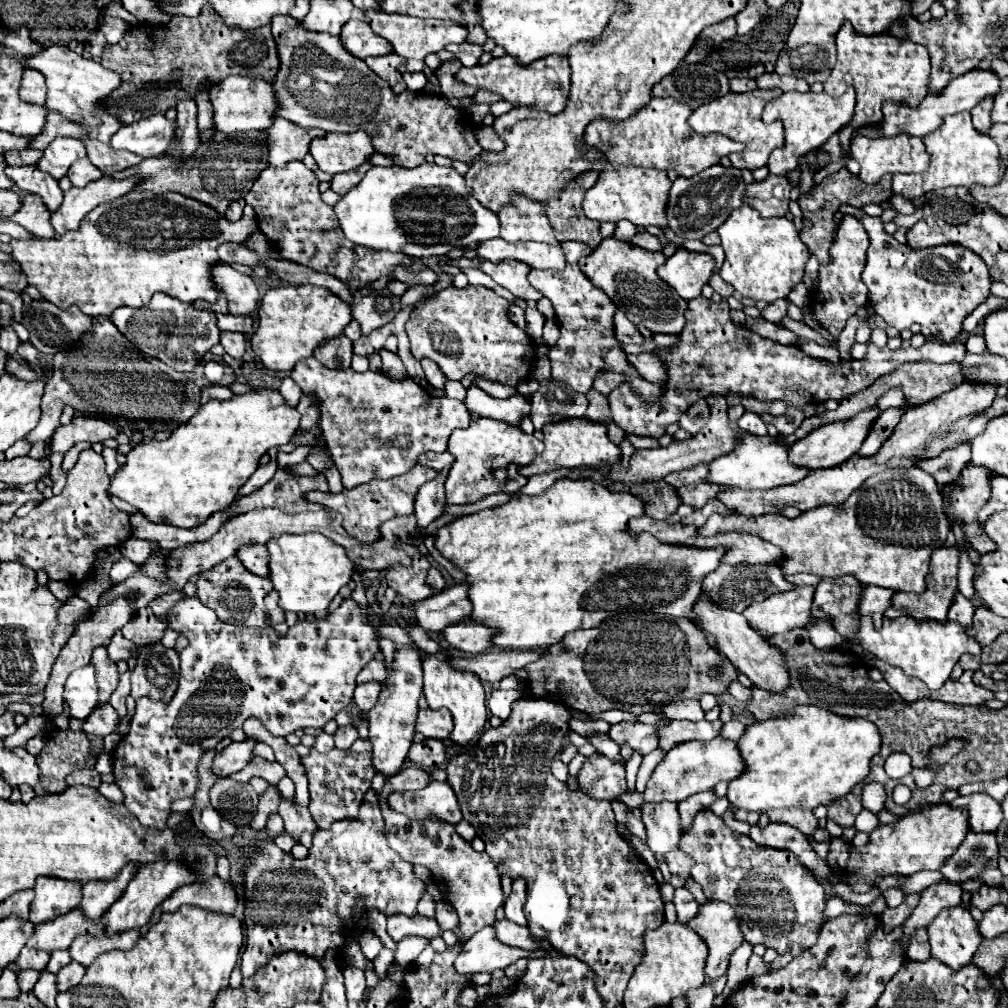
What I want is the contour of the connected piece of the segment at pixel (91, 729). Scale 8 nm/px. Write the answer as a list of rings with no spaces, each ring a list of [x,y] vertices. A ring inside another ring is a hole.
[[[98,704],[92,710],[92,716],[88,716],[88,720],[82,722],[82,728],[86,734],[94,734],[94,736],[108,736],[116,730],[118,724],[118,714],[110,704]]]

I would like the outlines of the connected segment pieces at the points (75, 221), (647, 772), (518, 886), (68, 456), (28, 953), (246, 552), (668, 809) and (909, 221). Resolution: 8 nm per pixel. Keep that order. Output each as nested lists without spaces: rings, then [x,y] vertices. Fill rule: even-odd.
[[[102,176],[96,182],[86,184],[84,188],[70,188],[64,192],[64,202],[62,206],[52,214],[50,224],[56,232],[56,238],[64,236],[68,230],[76,230],[80,220],[94,210],[98,204],[112,202],[130,190],[134,190],[136,180],[126,178],[126,180],[114,180],[108,176]]]
[[[654,750],[654,752],[650,752],[650,754],[646,754],[642,758],[642,764],[640,764],[640,770],[638,770],[638,780],[635,783],[636,792],[642,794],[645,791],[646,782],[648,782],[652,772],[654,772],[656,762],[662,760],[662,756],[664,756],[664,752]]]
[[[520,878],[520,880],[514,880],[514,882],[512,882],[512,892],[510,892],[510,896],[506,898],[506,902],[504,902],[506,918],[508,918],[510,922],[520,924],[520,926],[526,926],[526,916],[524,916],[524,912],[522,912],[524,902],[526,902],[526,882]]]
[[[80,442],[80,444],[76,444],[72,450],[68,450],[68,452],[64,454],[64,462],[62,462],[62,470],[64,470],[64,472],[68,472],[68,470],[76,464],[78,454],[80,454],[84,448],[90,448],[90,444],[88,444],[88,442]]]
[[[24,948],[20,952],[20,956],[16,958],[16,966],[20,970],[28,970],[28,968],[44,970],[48,960],[50,960],[50,952],[40,952],[40,950],[34,950],[34,948]]]
[[[256,544],[256,548],[240,548],[240,552],[236,552],[236,558],[246,566],[246,570],[250,570],[252,574],[258,576],[268,576],[268,552],[266,546],[260,548]]]
[[[660,802],[660,804],[642,804],[642,822],[648,834],[648,848],[654,854],[668,854],[680,848],[680,814],[678,804]]]
[[[918,208],[918,210],[916,210],[914,214],[910,214],[910,216],[902,216],[902,214],[898,214],[898,216],[894,218],[894,222],[896,222],[898,226],[908,226],[908,228],[910,228],[910,226],[914,226],[922,216],[923,210],[922,208]]]

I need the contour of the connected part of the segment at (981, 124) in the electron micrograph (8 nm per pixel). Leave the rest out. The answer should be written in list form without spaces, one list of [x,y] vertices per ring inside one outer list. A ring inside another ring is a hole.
[[[992,98],[982,100],[976,108],[970,110],[970,114],[972,114],[972,124],[974,124],[974,128],[976,128],[980,134],[988,134],[988,132],[990,132],[990,126],[992,126],[992,122],[990,122],[990,110],[992,110]]]

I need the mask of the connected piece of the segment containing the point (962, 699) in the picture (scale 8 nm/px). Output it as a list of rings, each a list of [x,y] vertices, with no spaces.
[[[966,670],[958,680],[948,678],[946,684],[940,688],[940,692],[934,694],[934,698],[940,698],[948,704],[962,704],[962,706],[974,704],[974,706],[978,706],[978,704],[984,704],[986,700],[990,700],[992,692],[976,686],[972,682],[972,672]]]

